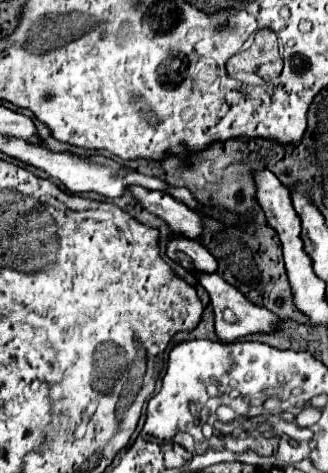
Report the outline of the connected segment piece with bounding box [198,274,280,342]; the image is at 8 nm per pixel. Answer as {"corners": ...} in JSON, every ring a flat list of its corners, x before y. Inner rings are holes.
{"corners":[[210,274,210,276,200,276,198,282,206,288,206,292,210,294,212,300,212,308,214,308,214,316,216,316,216,334,220,340,224,342,234,342,242,336,250,336,250,334,270,334,276,332,280,326,278,316,274,316,268,308,262,306,254,306,252,302,248,302,234,286,230,286,228,282,220,280,218,274]]}

